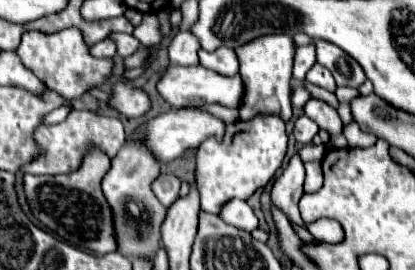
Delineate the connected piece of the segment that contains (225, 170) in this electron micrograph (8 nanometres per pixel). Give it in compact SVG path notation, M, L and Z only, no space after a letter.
M258 115L252 121L236 121L232 125L226 125L226 133L222 141L216 139L206 139L202 147L198 149L196 157L196 187L200 193L200 207L208 213L218 213L220 205L226 201L238 197L238 199L248 199L258 187L264 187L274 173L280 169L284 155L287 153L288 135L286 133L285 122L276 115Z

